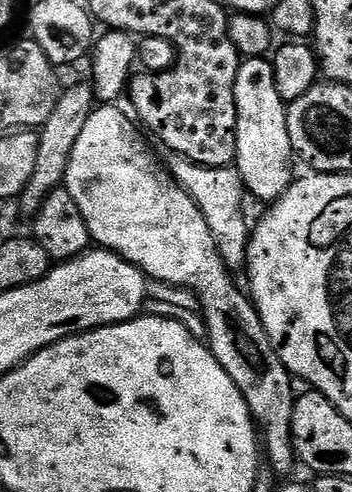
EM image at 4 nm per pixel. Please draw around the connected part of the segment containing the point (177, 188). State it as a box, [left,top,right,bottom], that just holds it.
[64,104,295,476]

